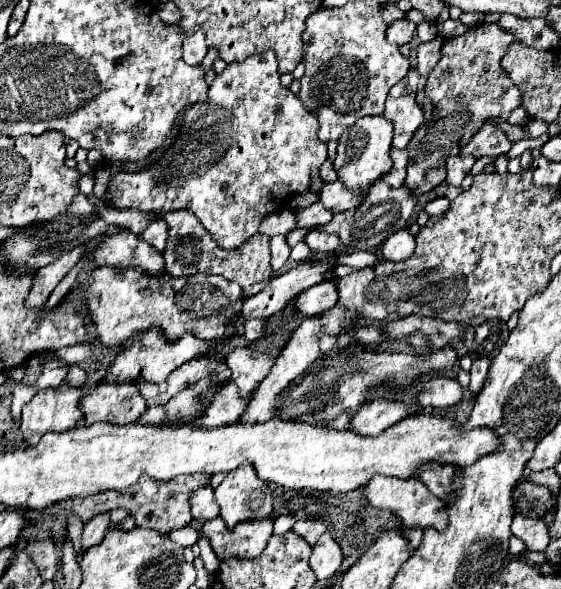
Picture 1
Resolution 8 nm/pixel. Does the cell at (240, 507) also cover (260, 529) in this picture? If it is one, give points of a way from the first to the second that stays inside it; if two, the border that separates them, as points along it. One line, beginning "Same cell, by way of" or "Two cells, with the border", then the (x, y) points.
Two cells, with the border (220, 517), (225, 521), (229, 530), (232, 530), (239, 522), (264, 520), (271, 517)

